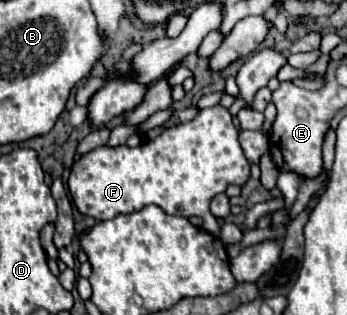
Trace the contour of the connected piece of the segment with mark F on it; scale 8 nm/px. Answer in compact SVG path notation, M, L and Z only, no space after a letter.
M221 104L199 110L199 114L175 128L163 130L155 140L137 148L95 148L73 164L69 176L69 192L79 212L97 220L111 220L117 214L139 212L155 204L173 216L199 216L209 234L219 234L209 204L215 194L225 192L229 184L243 186L251 176L251 164L243 156L239 130L231 122L231 114Z

